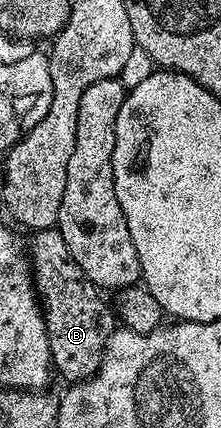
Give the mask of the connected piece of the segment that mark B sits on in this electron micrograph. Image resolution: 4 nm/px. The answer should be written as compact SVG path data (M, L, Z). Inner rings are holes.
M38 229L31 237L26 248L32 263L36 296L42 302L52 364L55 372L65 377L65 382L85 381L98 371L106 343L118 327L118 318L113 306L100 298L103 297L101 290L85 275L82 267L74 263L70 247L66 247L66 239L62 239L59 229Z

